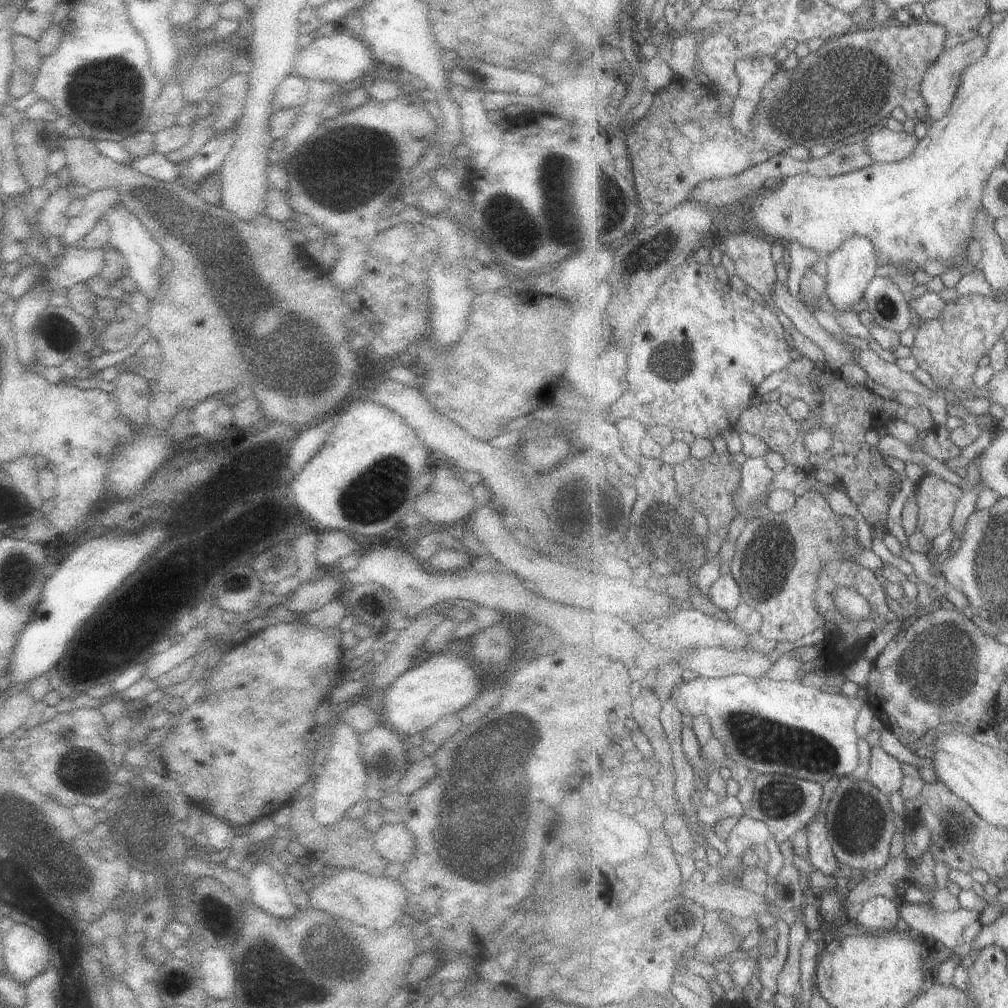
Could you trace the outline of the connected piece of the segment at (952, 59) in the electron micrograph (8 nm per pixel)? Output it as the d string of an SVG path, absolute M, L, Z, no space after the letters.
M990 33L987 36L980 35L972 41L956 46L956 48L948 49L940 56L939 62L930 68L923 84L924 98L926 98L930 110L929 121L943 120L948 116L952 106L954 106L954 102L956 102L956 96L960 92L960 86L962 86L966 70L988 54L991 42Z

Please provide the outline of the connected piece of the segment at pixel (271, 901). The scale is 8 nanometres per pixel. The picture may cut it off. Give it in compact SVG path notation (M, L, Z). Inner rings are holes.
M258 861L255 863L256 866L248 874L251 886L251 900L260 905L265 911L272 913L272 916L285 919L295 915L298 910L291 901L280 873L276 872L268 862Z

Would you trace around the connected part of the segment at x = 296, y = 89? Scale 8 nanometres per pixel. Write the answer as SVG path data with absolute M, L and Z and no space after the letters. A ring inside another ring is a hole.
M296 73L288 75L278 86L273 96L273 112L282 109L302 108L308 100L308 85Z

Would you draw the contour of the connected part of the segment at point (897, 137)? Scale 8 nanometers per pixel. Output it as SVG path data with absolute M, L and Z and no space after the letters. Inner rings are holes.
M886 127L869 134L864 144L875 162L896 163L908 159L916 152L921 142L921 139L912 132L892 131Z

